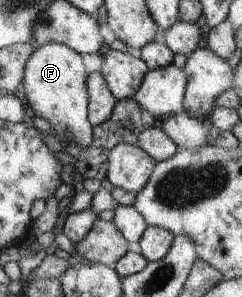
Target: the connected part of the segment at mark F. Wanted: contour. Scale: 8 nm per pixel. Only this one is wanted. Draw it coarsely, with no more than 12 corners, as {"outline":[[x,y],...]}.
{"outline":[[61,43],[33,51],[23,93],[65,148],[93,126],[83,57]]}

